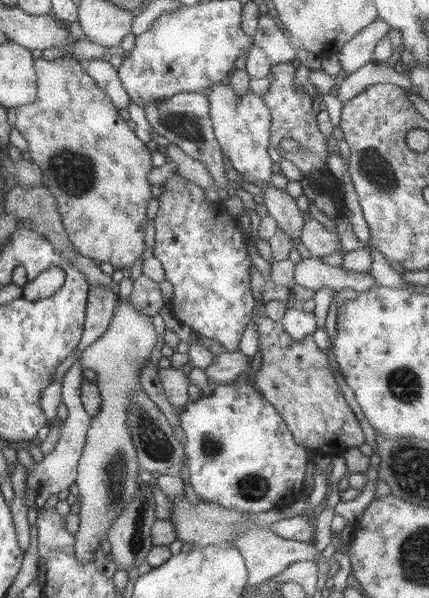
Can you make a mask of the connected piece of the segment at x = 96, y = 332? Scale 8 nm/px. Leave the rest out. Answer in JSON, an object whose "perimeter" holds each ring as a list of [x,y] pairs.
{"perimeter":[[[90,287],[86,303],[84,330],[76,348],[79,357],[81,352],[85,351],[87,347],[91,346],[108,330],[119,300],[115,288]]]}

